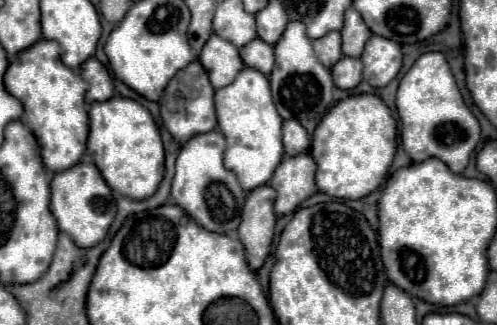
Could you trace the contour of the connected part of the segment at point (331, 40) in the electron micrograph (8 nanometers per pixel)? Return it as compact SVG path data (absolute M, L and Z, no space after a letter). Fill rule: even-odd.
M330 32L318 40L312 40L316 58L326 66L332 68L334 62L338 62L342 58L342 50L340 50L340 32Z

